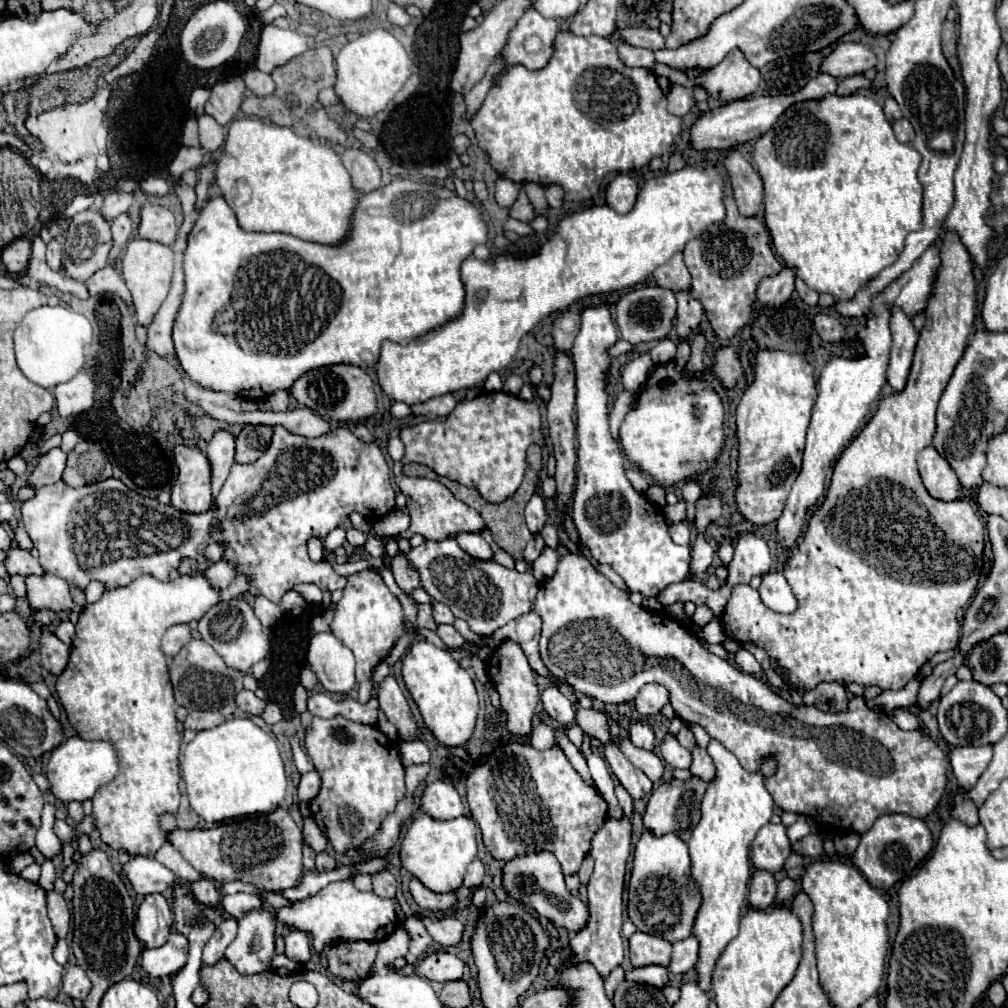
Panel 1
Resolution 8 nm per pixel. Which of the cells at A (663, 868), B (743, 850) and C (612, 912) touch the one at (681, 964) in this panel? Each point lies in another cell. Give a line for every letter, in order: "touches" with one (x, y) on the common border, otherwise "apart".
A: touches (683, 939)
B: touches (698, 948)
C: apart

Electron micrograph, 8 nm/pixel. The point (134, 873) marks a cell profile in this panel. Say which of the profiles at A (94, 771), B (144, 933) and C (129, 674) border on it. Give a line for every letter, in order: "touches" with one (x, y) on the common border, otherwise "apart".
A: apart
B: touches (151, 893)
C: touches (141, 855)

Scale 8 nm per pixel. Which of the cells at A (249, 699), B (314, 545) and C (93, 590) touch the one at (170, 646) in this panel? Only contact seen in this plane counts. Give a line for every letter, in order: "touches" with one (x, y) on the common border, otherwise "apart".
A: apart
B: apart
C: apart

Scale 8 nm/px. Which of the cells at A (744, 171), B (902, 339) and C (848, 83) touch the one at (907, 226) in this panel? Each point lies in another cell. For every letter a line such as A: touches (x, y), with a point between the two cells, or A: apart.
A: touches (762, 183)
B: apart
C: touches (849, 94)

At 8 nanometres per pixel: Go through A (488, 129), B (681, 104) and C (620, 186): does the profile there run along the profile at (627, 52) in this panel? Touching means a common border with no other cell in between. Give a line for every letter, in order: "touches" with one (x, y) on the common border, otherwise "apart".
A: touches (630, 65)
B: apart
C: apart

